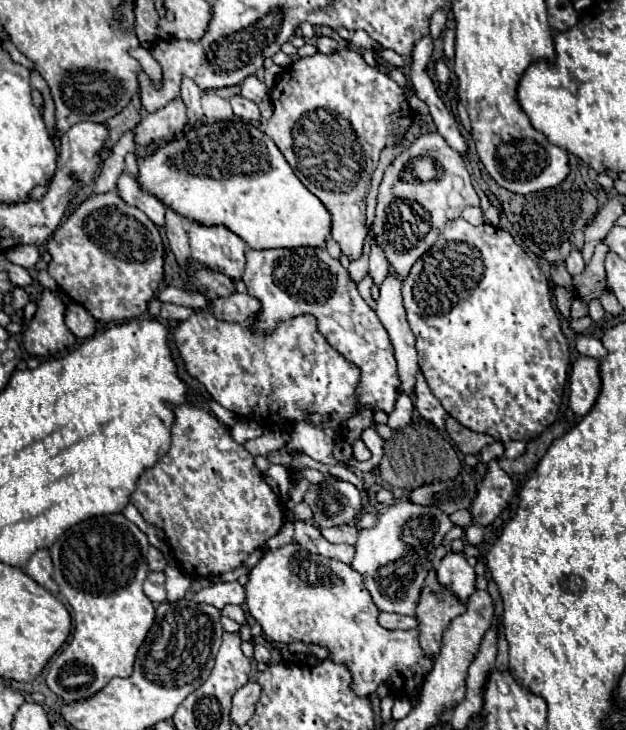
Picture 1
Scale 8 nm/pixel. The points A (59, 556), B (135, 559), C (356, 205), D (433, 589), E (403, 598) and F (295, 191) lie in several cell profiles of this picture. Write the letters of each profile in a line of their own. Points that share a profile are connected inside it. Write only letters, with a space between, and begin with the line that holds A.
A B
C
D
E
F

